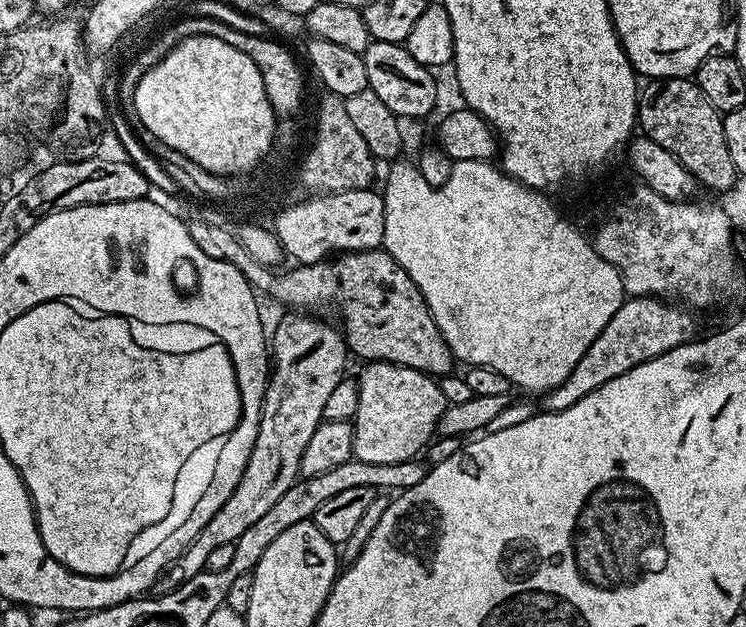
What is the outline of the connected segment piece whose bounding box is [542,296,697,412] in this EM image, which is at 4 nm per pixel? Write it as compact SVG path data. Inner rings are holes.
M628 296L624 304L618 306L614 318L606 322L602 334L590 342L590 350L578 358L578 366L570 370L570 378L566 378L562 386L543 393L543 407L549 412L566 410L586 398L586 394L598 390L598 386L606 386L610 378L618 378L618 374L626 374L626 370L634 370L634 366L642 366L642 362L650 362L650 358L658 358L658 354L688 343L697 335L696 324L684 320L683 310L675 306L680 307L659 296Z

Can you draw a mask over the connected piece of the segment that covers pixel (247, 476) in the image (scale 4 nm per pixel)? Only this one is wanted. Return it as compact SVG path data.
M288 314L276 324L276 333L270 336L271 368L268 378L268 389L264 391L264 405L260 411L258 438L254 442L254 450L246 462L246 470L240 477L238 486L230 498L202 526L198 538L176 560L176 563L156 581L157 593L173 592L178 586L190 582L194 574L205 571L206 558L210 558L210 550L217 546L235 544L263 518L290 490L300 476L300 463L306 446L314 430L324 420L326 397L334 391L340 380L345 379L344 367L350 361L348 345L344 343L344 333L335 323L327 324L319 320L316 314Z

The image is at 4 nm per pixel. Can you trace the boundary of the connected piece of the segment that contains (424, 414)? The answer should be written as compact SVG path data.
M373 360L358 375L358 410L352 424L352 455L362 462L393 464L419 457L436 436L436 427L448 409L439 383L425 372L401 364Z

